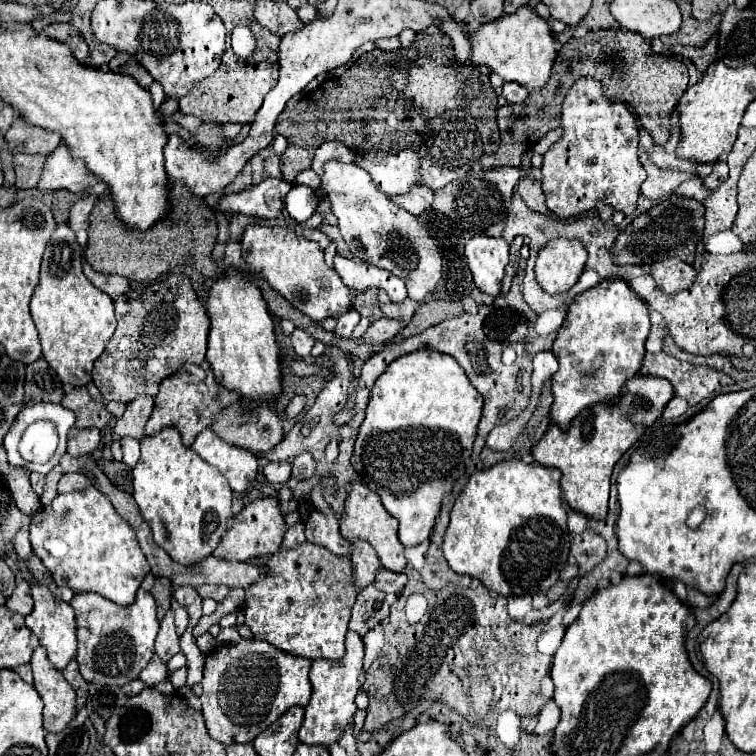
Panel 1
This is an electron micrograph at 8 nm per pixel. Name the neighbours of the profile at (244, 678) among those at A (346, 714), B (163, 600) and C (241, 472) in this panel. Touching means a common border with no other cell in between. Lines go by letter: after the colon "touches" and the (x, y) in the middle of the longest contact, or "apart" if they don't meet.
A: touches (310, 683)
B: apart
C: apart

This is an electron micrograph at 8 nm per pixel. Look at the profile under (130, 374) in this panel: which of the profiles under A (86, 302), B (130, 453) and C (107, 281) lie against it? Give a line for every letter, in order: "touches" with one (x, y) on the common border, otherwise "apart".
A: touches (106, 342)
B: apart
C: touches (125, 293)

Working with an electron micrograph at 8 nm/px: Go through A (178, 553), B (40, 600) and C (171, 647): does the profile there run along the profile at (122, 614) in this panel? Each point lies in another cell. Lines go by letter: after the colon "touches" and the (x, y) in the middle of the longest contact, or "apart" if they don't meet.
A: apart
B: touches (75, 629)
C: touches (155, 637)

